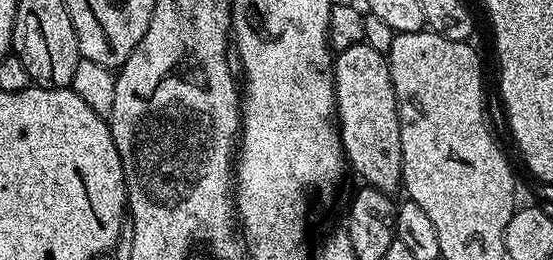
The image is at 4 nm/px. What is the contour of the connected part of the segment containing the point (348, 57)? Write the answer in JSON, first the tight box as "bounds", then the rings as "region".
{"bounds":[333,41,403,192],"region":[[[364,41],[338,52],[333,59],[333,70],[339,140],[343,142],[343,154],[350,170],[352,167],[366,186],[398,192],[403,185],[401,125],[388,56]]]}

